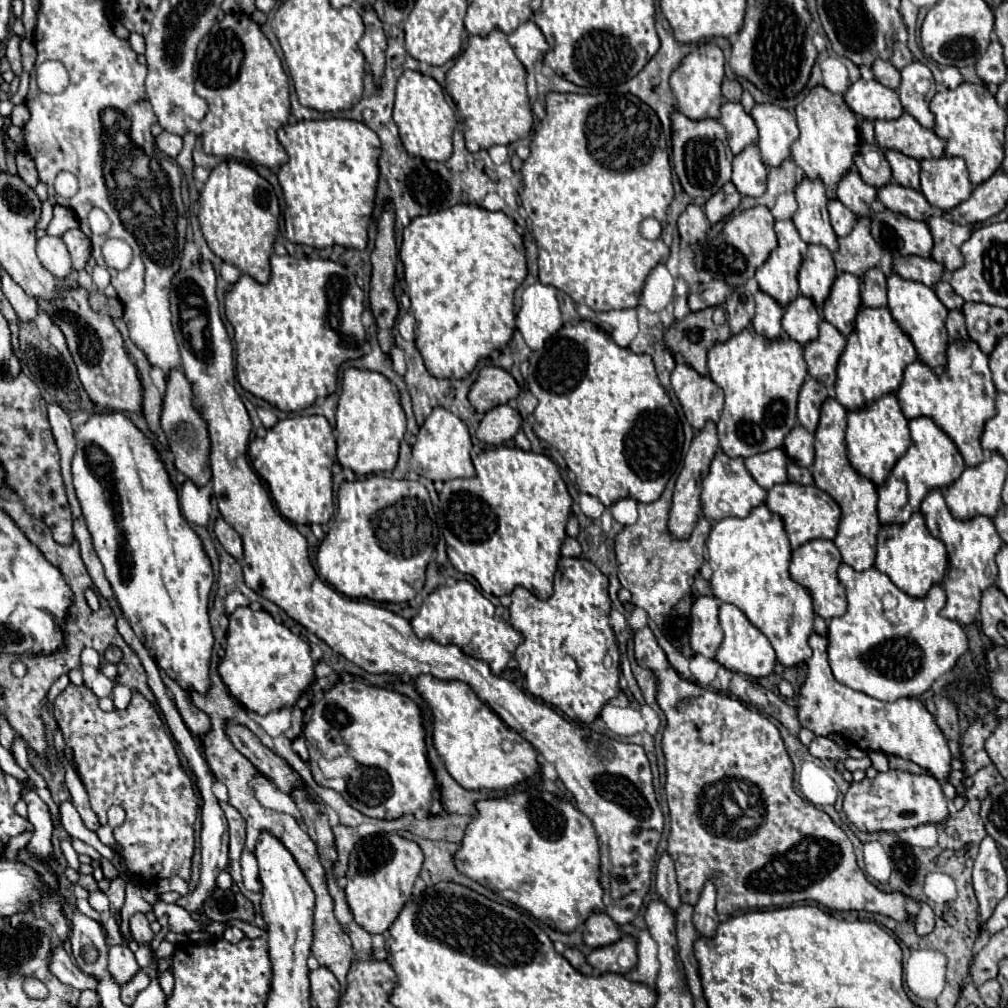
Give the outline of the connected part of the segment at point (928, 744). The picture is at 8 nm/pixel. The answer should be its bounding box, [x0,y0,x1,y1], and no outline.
[797,633,951,779]

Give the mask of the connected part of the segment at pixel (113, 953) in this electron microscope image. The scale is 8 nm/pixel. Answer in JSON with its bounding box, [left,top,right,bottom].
[109,945,139,985]

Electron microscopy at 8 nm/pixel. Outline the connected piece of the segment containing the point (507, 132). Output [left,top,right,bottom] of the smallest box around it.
[445,31,533,151]

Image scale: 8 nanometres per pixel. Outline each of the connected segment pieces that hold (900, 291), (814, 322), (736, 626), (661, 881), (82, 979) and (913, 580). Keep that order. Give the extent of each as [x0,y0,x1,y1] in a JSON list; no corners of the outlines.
[[887,271,949,371],[783,295,821,345],[715,603,777,677],[655,851,681,911],[51,947,99,991],[875,513,947,597]]

